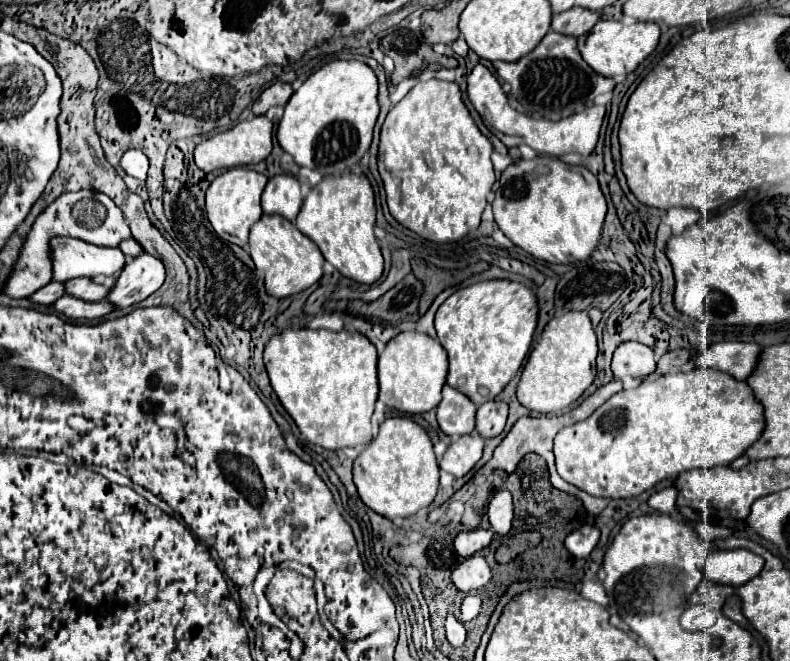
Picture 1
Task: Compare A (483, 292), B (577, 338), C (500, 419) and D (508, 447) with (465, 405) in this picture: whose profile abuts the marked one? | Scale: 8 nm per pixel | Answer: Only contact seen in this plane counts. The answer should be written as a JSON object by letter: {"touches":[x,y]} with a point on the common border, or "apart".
{"A":{"touches":[463,393]},"B":"apart","C":{"touches":[475,415]},"D":"apart"}

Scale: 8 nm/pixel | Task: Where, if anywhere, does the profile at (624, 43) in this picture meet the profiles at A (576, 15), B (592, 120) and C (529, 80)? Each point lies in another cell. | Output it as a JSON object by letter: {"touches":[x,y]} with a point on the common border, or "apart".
{"A":{"touches":[589,30]},"B":"apart","C":{"touches":[589,64]}}

